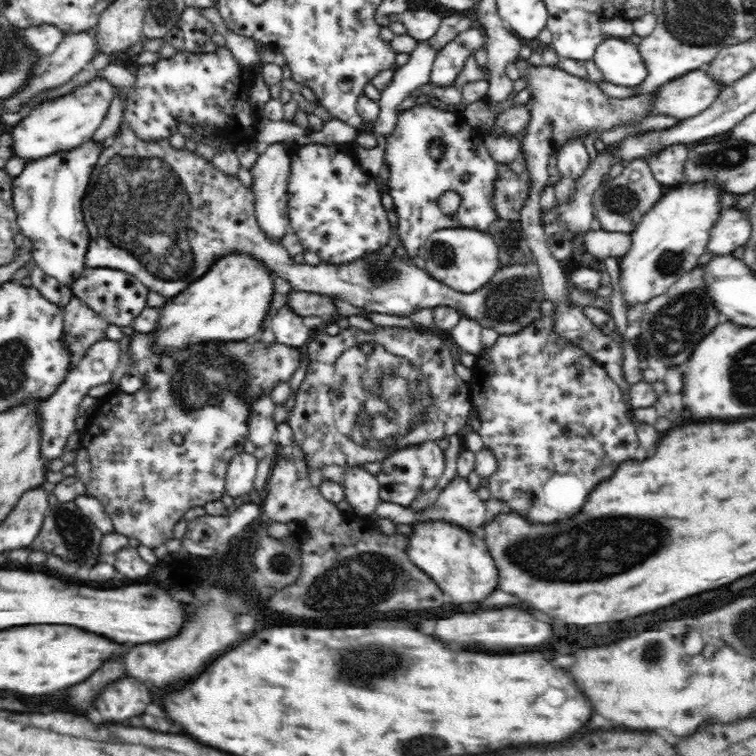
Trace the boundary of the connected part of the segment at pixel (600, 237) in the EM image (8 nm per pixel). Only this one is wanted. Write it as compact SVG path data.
M590 229L584 234L584 244L587 252L604 261L608 257L624 256L632 246L632 237L631 233Z

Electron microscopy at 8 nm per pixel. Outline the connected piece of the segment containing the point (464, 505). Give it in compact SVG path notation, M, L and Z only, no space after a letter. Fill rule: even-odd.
M456 475L448 485L443 488L433 505L426 507L418 512L412 512L409 507L403 507L397 504L381 501L375 510L376 514L382 518L387 518L397 523L413 525L414 523L423 523L424 521L448 521L468 531L478 528L478 526L484 526L490 519L487 515L487 508L485 502L482 501L476 491L474 491L467 479Z

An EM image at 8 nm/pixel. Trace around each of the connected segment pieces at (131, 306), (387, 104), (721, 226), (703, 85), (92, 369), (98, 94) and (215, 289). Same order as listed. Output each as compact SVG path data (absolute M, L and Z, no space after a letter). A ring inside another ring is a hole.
M86 267L69 286L74 296L86 302L99 316L112 325L130 327L134 318L141 316L147 307L146 296L149 288L135 276L121 270Z
M428 41L417 43L411 52L408 62L391 72L391 81L381 90L377 100L380 114L373 123L373 134L388 136L398 123L399 112L410 99L416 95L417 89L430 83L430 74L438 50Z
M724 208L716 224L712 226L706 252L720 256L744 246L752 234L752 225L746 209Z
M696 69L666 84L659 87L654 93L656 93L656 98L652 100L652 108L649 113L650 116L672 116L676 118L679 122L698 116L707 110L707 108L716 100L716 97L720 94L720 91L724 86L720 85L718 81L714 81L708 71L704 69Z
M103 339L96 342L90 349L86 350L86 354L83 354L80 362L69 370L66 380L58 385L55 393L36 408L38 415L40 415L40 431L42 431L40 446L45 464L60 458L64 454L70 434L78 431L74 424L76 424L76 418L78 418L82 399L88 394L90 388L111 382L112 372L118 366L121 354L122 350L120 350L118 341Z
M95 77L84 86L77 86L68 94L48 99L35 106L20 124L10 126L6 130L12 136L13 156L24 158L29 162L62 150L78 148L81 144L90 141L94 132L104 122L115 91L116 88L108 80Z
M226 253L222 255L219 259L216 259L212 266L202 275L199 279L193 280L192 284L189 284L181 293L176 296L169 298L168 302L162 306L162 315L157 327L154 331L155 336L155 349L152 352L159 355L160 353L165 353L171 349L182 349L188 344L200 344L200 342L210 343L210 342L242 342L242 340L248 340L256 337L256 332L261 330L264 322L266 321L267 315L270 313L270 303L272 302L272 296L274 295L274 278L270 273L268 273L268 267L260 261L260 259L250 255L250 253Z

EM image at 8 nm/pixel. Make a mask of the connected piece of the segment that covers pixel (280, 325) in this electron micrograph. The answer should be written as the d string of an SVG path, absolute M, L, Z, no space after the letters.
M286 304L274 312L269 327L279 344L293 348L304 349L313 335L304 325L303 317L296 315Z

